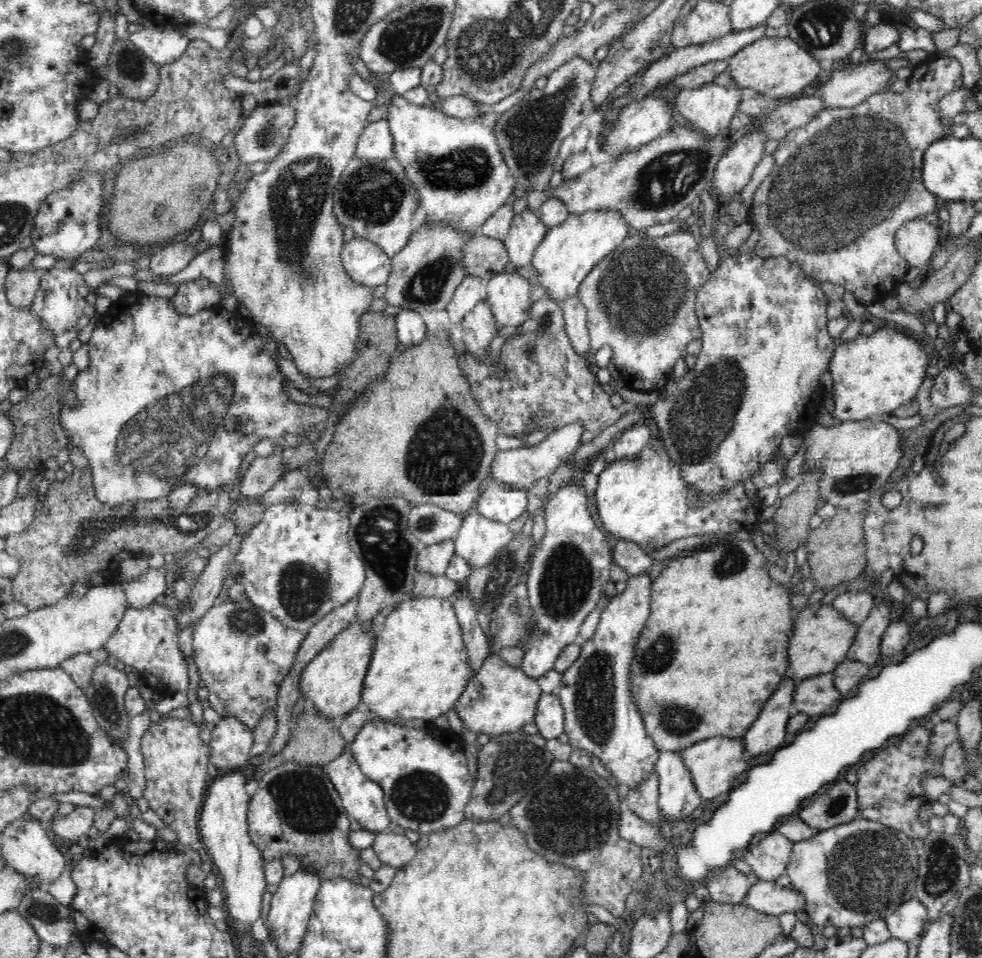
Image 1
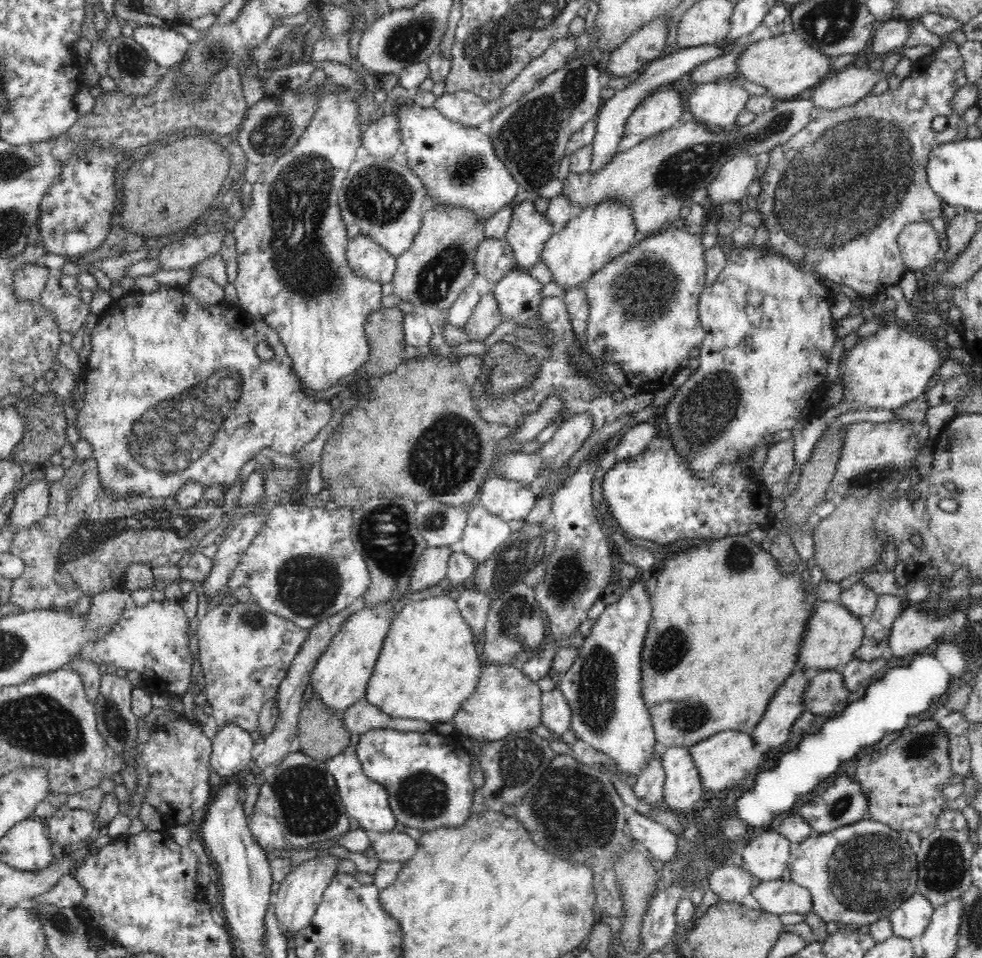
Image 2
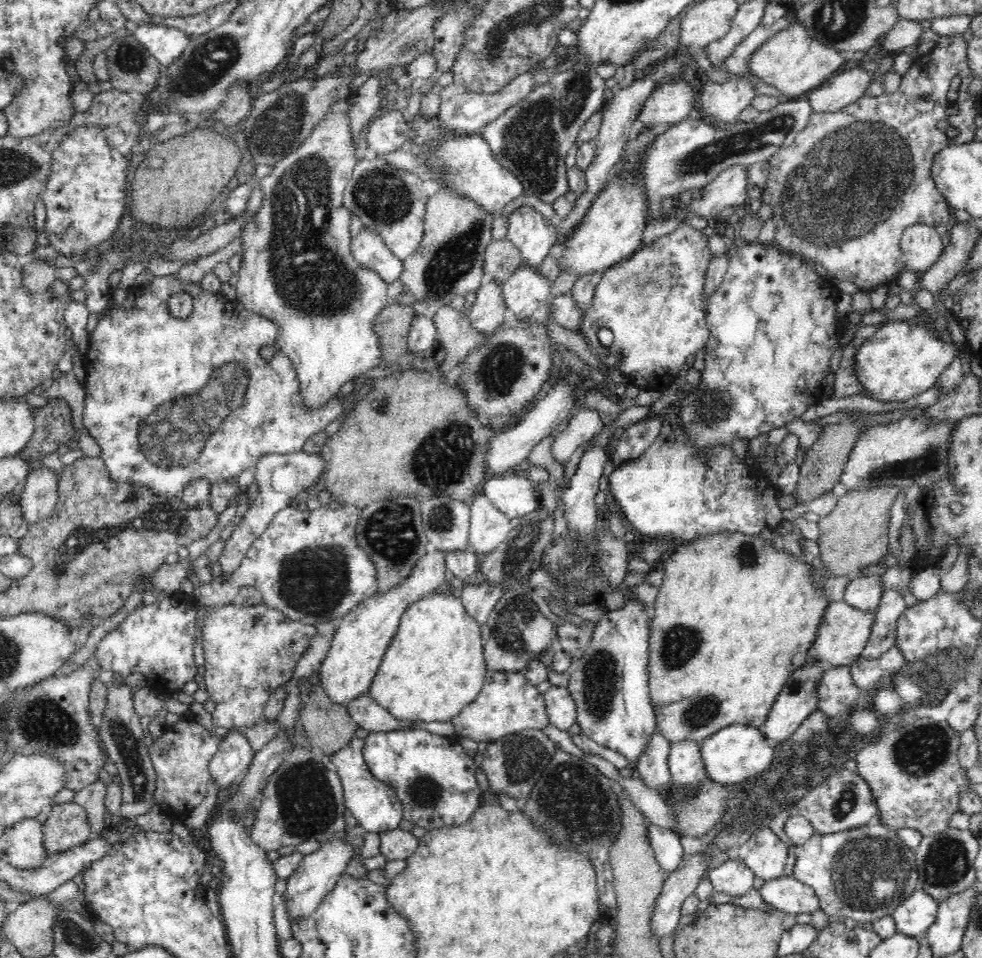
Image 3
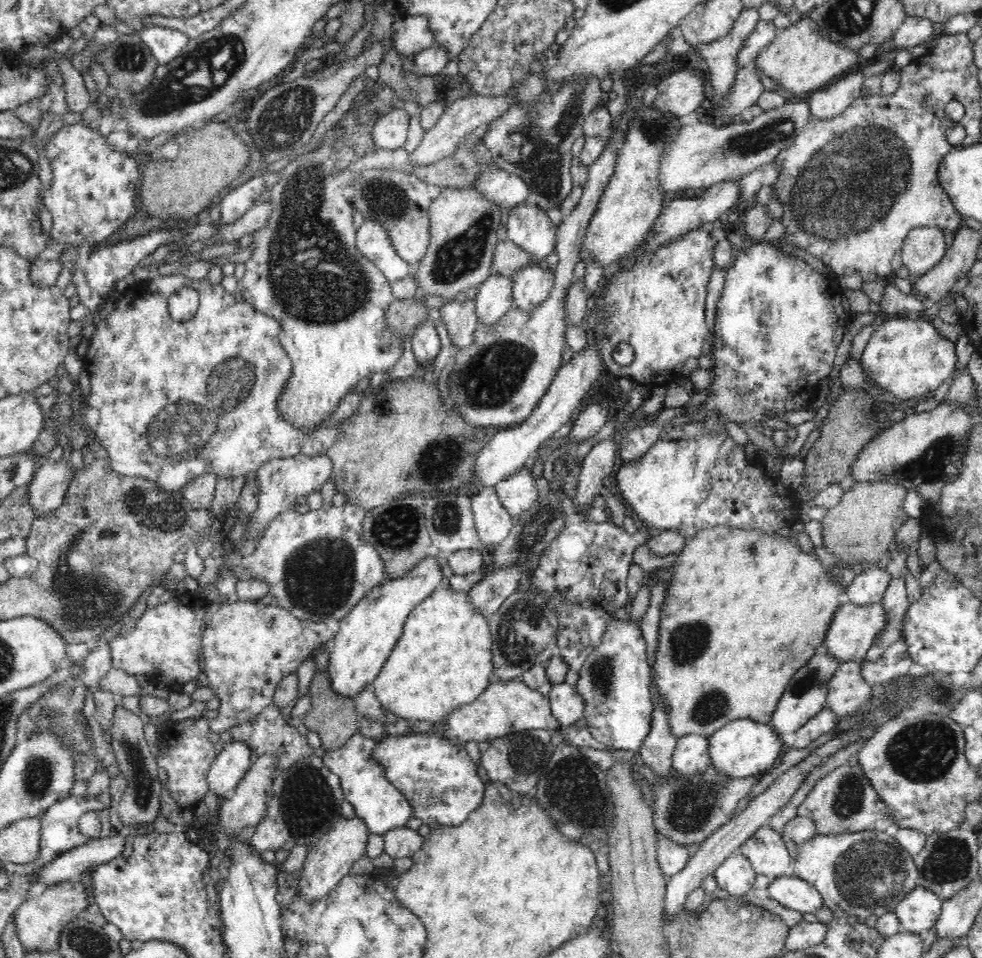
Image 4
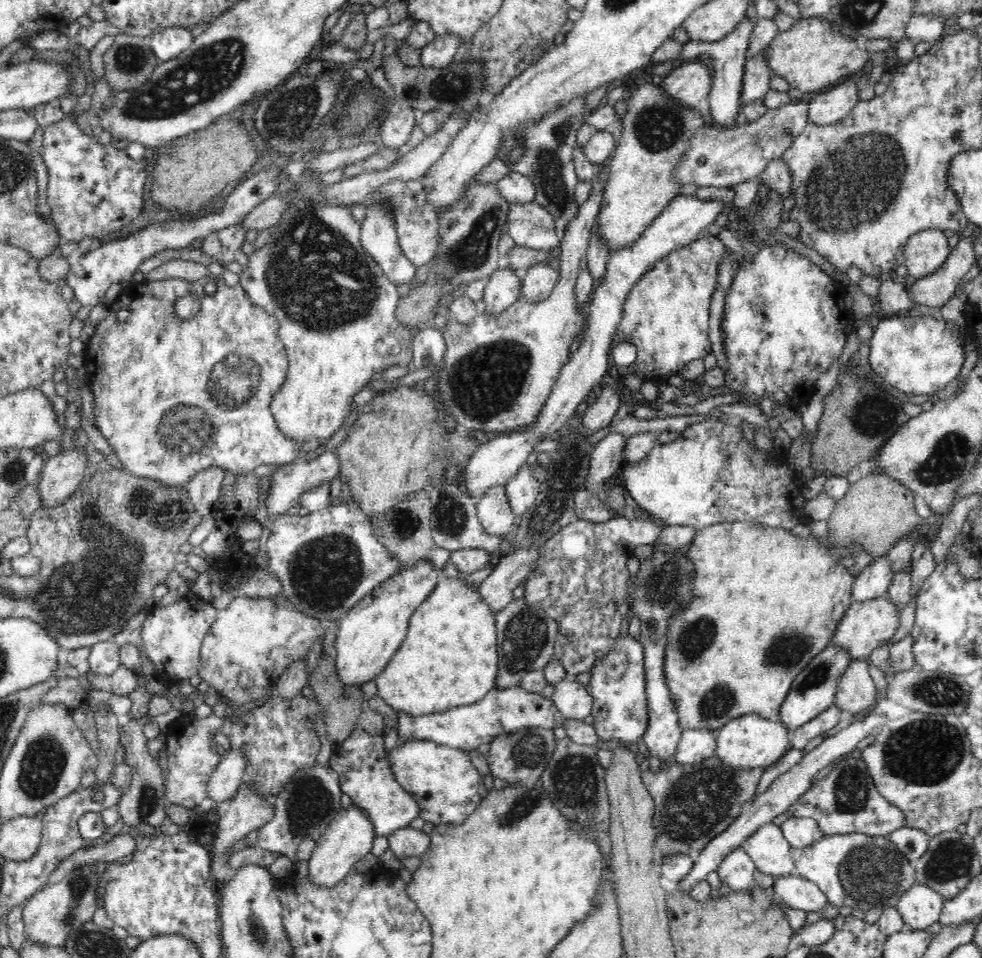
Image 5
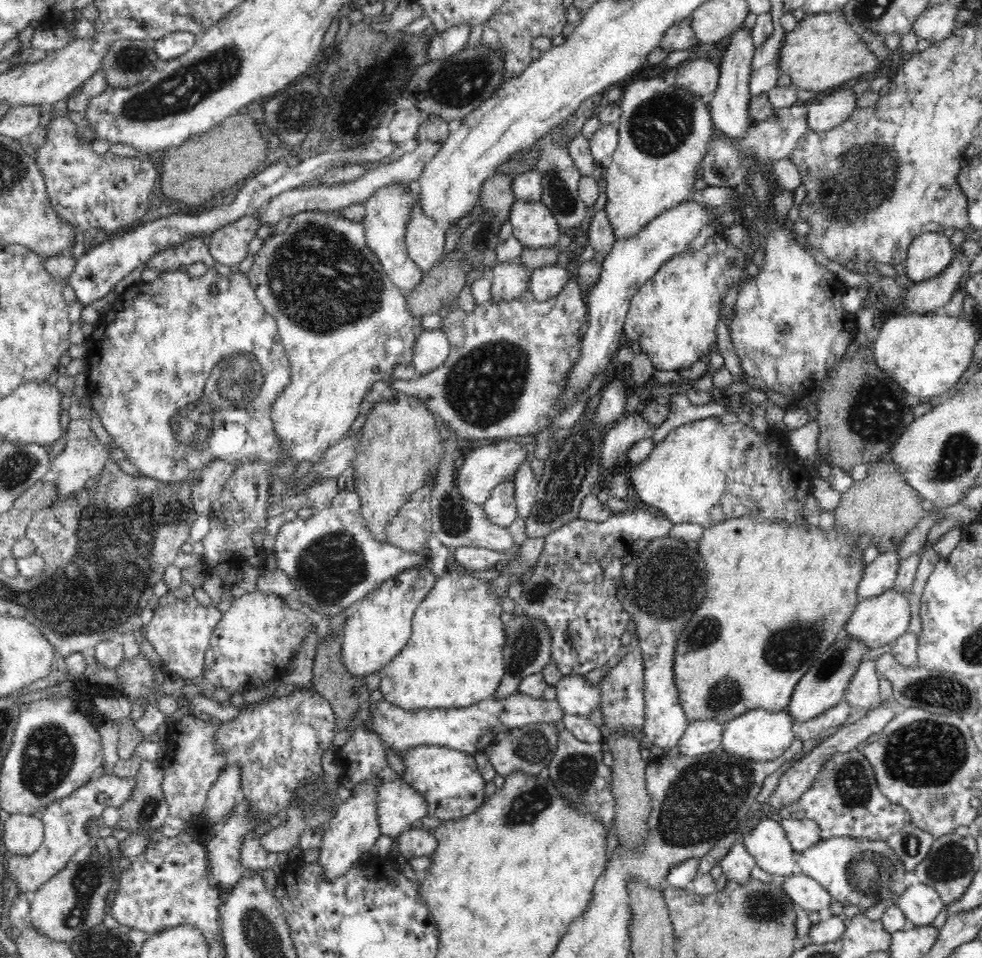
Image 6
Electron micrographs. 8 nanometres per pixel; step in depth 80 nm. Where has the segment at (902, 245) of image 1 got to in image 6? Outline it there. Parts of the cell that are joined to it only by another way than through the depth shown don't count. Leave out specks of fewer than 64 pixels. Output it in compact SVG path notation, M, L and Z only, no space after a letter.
M928 232L914 238L908 248L904 263L906 275L903 282L924 283L940 276L950 266L956 249L944 233Z

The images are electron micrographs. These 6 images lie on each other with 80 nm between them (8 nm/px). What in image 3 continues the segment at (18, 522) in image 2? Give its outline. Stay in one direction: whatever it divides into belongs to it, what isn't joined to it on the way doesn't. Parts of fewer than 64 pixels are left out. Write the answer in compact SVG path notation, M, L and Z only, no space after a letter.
M36 465L28 476L20 504L24 507L24 517L33 523L52 516L58 500L60 474L52 468Z

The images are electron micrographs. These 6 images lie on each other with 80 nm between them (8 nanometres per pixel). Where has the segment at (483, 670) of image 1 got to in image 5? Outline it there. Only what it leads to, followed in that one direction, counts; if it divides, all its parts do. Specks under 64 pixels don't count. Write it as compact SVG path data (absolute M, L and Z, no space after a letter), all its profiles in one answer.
M514 686L508 690L494 688L476 704L452 707L434 714L412 716L396 710L396 734L398 743L429 740L446 747L471 751L477 750L482 744L491 743L501 732L509 733L528 727L553 729L562 726L564 721L562 711L552 699L526 692L521 686Z

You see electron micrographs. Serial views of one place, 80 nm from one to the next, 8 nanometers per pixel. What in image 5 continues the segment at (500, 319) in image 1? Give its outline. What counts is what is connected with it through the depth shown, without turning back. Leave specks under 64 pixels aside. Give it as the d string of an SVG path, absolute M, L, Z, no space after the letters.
M555 263L532 266L523 273L521 294L529 301L543 301L554 292L560 280L560 271Z

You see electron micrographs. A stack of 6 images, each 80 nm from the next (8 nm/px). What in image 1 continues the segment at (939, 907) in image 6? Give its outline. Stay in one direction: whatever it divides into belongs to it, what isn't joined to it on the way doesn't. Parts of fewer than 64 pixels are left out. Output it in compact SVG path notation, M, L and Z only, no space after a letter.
M914 897L888 915L885 921L892 937L908 942L922 934L924 926L930 922L930 914L928 908Z

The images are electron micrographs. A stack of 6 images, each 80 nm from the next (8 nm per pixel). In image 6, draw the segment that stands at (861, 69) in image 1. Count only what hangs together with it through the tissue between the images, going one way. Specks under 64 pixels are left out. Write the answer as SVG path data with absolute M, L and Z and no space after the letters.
M844 86L832 94L814 99L808 106L809 130L818 134L834 130L856 110L855 100L852 90L846 90Z

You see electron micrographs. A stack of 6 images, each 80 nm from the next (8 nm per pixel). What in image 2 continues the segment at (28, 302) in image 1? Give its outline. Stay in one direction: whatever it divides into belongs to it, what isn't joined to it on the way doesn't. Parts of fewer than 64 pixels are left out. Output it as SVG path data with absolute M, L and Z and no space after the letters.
M43 264L23 265L14 272L14 289L22 299L40 299L52 274Z

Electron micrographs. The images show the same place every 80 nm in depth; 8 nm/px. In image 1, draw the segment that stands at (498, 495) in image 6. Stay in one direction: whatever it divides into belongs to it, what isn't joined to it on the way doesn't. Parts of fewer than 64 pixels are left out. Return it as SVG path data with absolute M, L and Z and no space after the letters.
M476 510L465 514L460 532L454 541L455 553L472 565L472 570L486 566L500 547L516 534L508 524L492 520Z

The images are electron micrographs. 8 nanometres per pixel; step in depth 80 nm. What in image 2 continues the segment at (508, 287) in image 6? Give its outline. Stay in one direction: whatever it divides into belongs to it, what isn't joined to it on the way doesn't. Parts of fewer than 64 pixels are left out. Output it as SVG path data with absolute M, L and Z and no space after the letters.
M490 290L479 298L472 316L464 326L472 342L482 342L494 332L494 328L504 321L496 293Z

